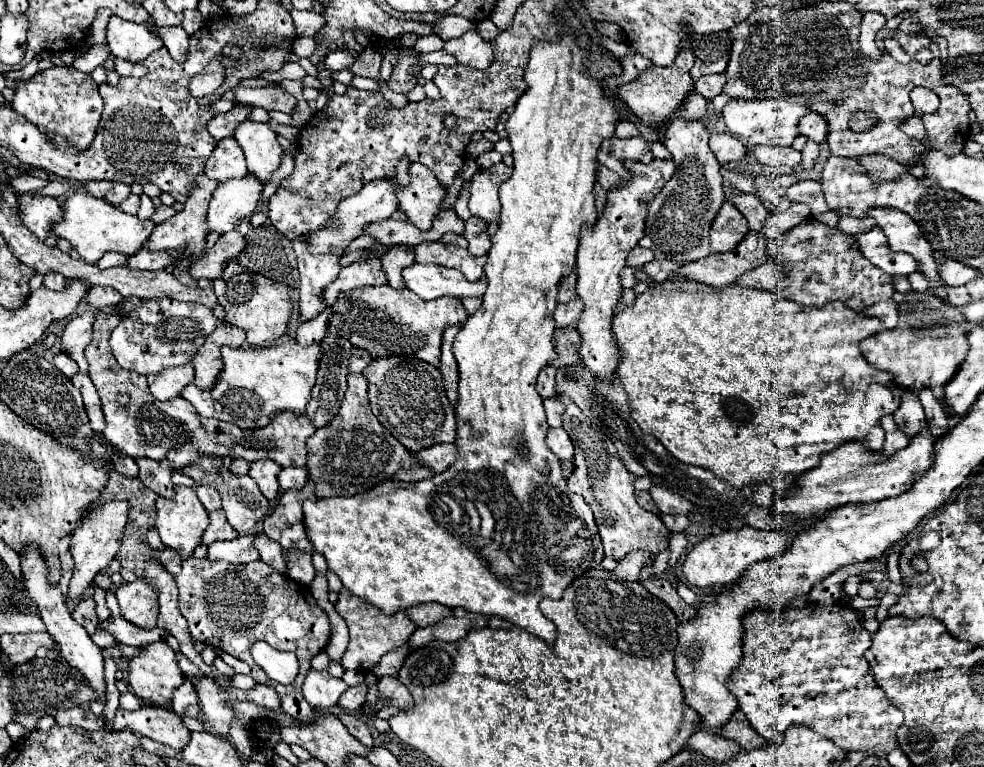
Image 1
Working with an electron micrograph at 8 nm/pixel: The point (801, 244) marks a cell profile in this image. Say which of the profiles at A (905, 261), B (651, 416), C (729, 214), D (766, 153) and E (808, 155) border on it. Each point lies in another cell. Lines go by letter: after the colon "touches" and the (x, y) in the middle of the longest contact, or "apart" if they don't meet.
A: touches (868, 259)
B: touches (810, 304)
C: apart
D: apart
E: apart

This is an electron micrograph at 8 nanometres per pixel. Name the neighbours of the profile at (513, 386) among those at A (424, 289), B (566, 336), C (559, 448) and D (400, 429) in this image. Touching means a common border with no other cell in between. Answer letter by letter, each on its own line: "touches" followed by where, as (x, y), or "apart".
A: touches (486, 286)
B: touches (553, 346)
C: touches (549, 447)
D: touches (455, 424)

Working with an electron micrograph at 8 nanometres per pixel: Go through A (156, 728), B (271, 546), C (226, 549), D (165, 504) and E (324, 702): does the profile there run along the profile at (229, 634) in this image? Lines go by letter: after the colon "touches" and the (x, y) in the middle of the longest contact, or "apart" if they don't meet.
A: apart
B: touches (272, 567)
C: touches (230, 562)
D: touches (178, 554)
E: touches (304, 696)

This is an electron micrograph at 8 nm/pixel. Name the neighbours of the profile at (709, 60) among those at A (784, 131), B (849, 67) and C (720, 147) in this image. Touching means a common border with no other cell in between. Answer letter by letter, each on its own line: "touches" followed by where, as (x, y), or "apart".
A: apart
B: touches (730, 50)
C: apart

